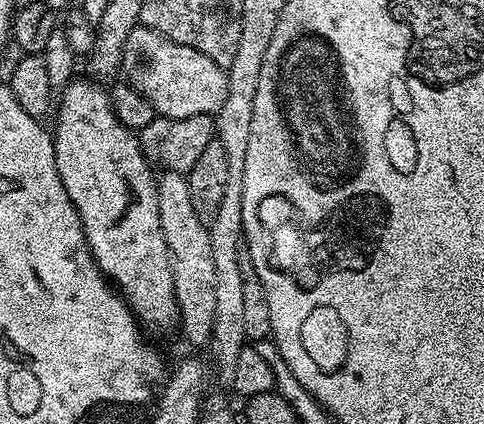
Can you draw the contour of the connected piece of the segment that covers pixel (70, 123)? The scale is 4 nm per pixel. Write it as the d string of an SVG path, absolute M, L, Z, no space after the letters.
M71 79L58 96L60 109L56 112L54 127L58 174L62 178L62 186L66 186L66 194L70 194L70 202L74 202L74 210L78 210L84 237L100 271L124 297L128 309L147 331L149 328L152 332L168 332L179 325L180 311L174 294L172 259L166 238L162 238L162 222L158 222L157 177L142 154L137 133L118 122L112 109L111 95L105 89L103 92L95 79L87 79Z

